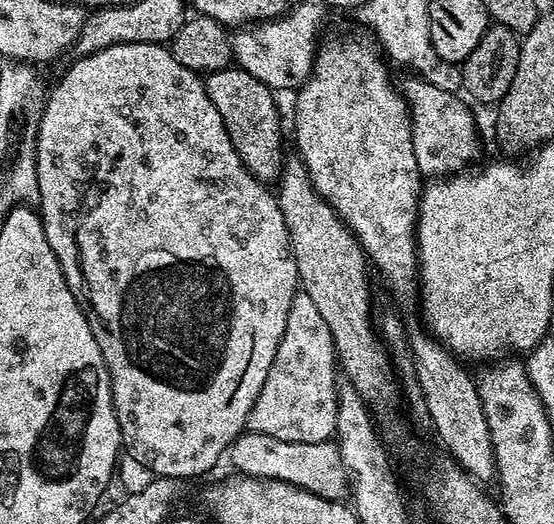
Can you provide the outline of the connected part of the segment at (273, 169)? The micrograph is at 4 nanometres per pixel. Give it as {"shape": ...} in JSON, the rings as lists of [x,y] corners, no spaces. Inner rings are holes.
{"shape":[[[237,67],[207,73],[204,80],[208,99],[212,99],[216,111],[220,111],[228,139],[232,139],[232,147],[236,147],[236,155],[240,155],[244,167],[257,181],[277,182],[282,176],[284,152],[282,153],[282,117],[274,102],[275,90],[256,79],[256,75],[250,75],[248,71]]]}

